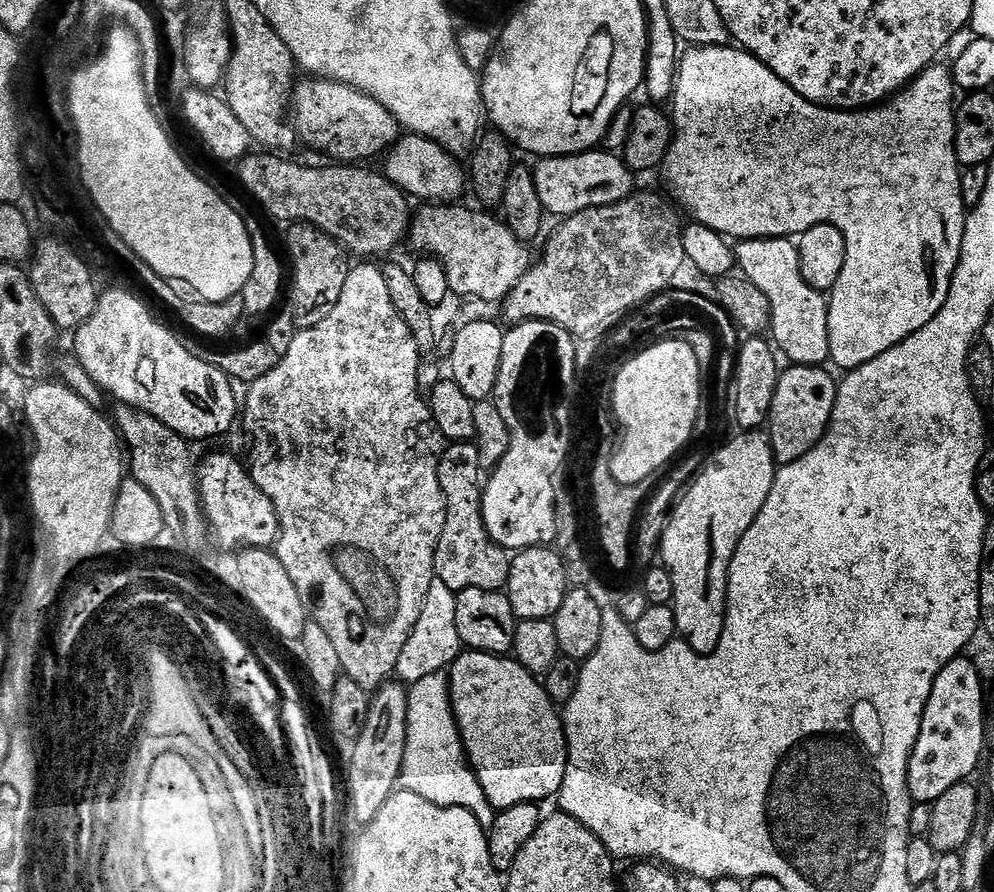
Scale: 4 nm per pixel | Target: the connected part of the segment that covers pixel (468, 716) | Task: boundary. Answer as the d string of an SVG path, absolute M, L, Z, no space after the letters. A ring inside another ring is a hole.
M473 650L461 651L460 657L452 663L450 681L452 706L455 710L455 718L459 724L460 734L463 736L464 746L467 748L467 758L475 769L476 776L480 779L481 786L487 796L487 803L492 808L499 810L510 806L518 806L519 804L544 802L547 796L555 797L566 778L566 770L568 769L568 736L564 732L564 721L561 713L558 711L557 705L553 704L552 699L548 697L548 692L545 690L543 683L515 658Z

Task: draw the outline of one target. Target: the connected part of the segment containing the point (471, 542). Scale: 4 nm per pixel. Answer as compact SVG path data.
M452 442L440 455L440 485L448 502L446 526L436 547L435 579L446 582L459 594L470 587L496 591L507 589L513 557L492 540L478 505L482 500L480 467L486 464L480 449L472 442Z

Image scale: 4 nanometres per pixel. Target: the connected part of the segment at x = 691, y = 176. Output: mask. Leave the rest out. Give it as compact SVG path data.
M715 44L705 48L692 46L681 55L680 66L676 69L676 88L672 91L670 101L670 107L672 107L670 119L674 125L674 135L662 165L664 180L668 183L667 195L685 213L688 211L695 223L705 224L719 236L731 238L736 242L773 241L785 234L792 234L788 232L799 234L819 224L838 226L838 230L842 230L843 237L846 239L846 261L835 286L828 294L828 341L830 342L828 355L831 363L836 363L838 367L844 368L843 370L861 368L866 362L878 358L878 354L910 338L910 334L922 330L922 326L926 326L926 322L930 322L942 310L950 294L950 282L957 268L958 258L961 256L961 244L968 213L966 207L964 208L960 190L961 169L956 161L956 97L954 98L956 87L952 71L947 65L944 67L933 64L924 69L911 84L901 89L890 101L882 105L861 110L839 110L812 104L781 80L775 78L752 80L752 64L754 65L754 57L751 52L728 44Z

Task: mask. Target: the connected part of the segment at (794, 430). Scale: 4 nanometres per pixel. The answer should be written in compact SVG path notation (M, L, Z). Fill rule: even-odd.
M788 366L781 371L770 417L772 450L780 464L789 464L805 456L827 432L838 387L837 377L832 377L827 370L824 366Z

